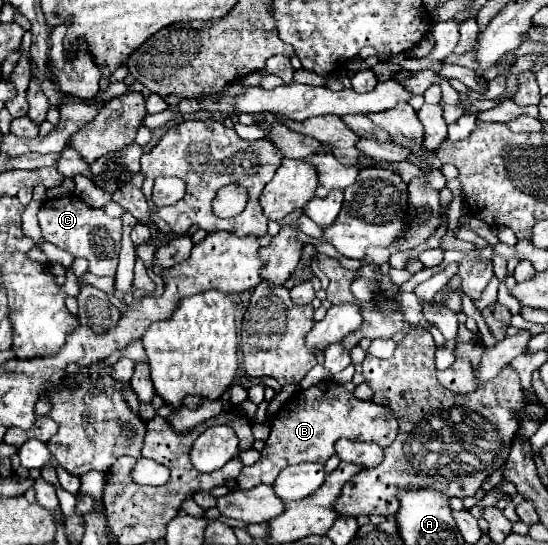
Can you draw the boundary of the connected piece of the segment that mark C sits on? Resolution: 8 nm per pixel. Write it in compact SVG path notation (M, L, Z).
M64 196L46 200L38 212L38 222L44 238L50 244L70 252L74 258L88 260L88 272L96 276L114 276L120 254L122 238L122 220L110 218L102 208L92 208L82 202L78 196Z

